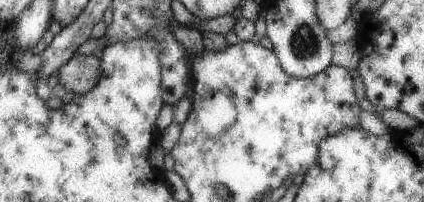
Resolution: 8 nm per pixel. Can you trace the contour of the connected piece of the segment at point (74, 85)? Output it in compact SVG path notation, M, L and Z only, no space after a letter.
M97 54L73 55L59 68L59 84L77 95L88 93L99 84L103 76L100 58Z

